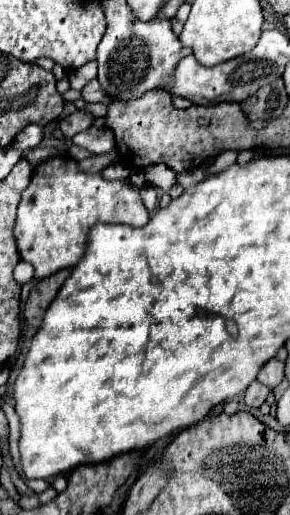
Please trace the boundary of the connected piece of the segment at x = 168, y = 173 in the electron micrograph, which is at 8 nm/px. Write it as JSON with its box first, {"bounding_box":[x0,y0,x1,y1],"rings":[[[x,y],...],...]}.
{"bounding_box":[146,165,176,191],"rings":[[[152,165],[146,169],[146,181],[162,191],[168,191],[176,183],[176,171],[166,165]]]}

